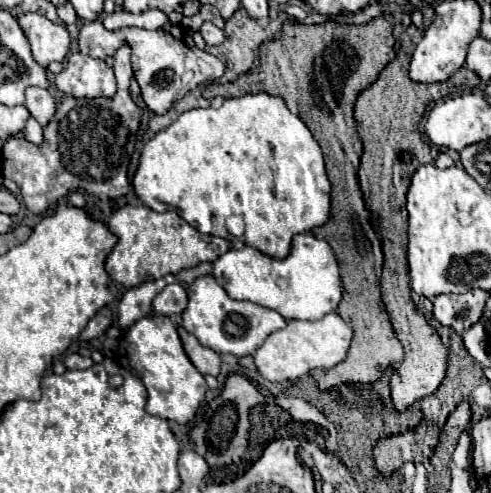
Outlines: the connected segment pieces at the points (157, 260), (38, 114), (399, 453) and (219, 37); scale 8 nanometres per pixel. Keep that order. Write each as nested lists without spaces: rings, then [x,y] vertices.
[[[143,205],[119,207],[107,219],[107,227],[117,235],[119,241],[105,261],[105,271],[111,275],[111,279],[127,289],[161,279],[165,275],[177,275],[181,269],[191,269],[203,261],[213,263],[231,249],[231,241],[199,233],[175,211],[155,213]]]
[[[29,87],[25,91],[25,107],[29,109],[29,113],[45,127],[51,117],[55,115],[55,99],[51,97],[51,93],[47,89],[41,87]]]
[[[409,431],[393,435],[393,437],[387,437],[387,439],[381,439],[375,449],[373,449],[373,455],[375,455],[375,467],[381,475],[391,475],[393,471],[401,469],[401,465],[405,463],[403,459],[403,449],[407,447],[407,439],[411,437]]]
[[[205,21],[205,23],[201,25],[199,33],[203,35],[203,39],[205,39],[205,43],[207,43],[209,47],[211,47],[211,45],[221,45],[223,39],[225,39],[223,31],[221,31],[219,27],[215,27],[213,23],[209,23],[209,21]]]

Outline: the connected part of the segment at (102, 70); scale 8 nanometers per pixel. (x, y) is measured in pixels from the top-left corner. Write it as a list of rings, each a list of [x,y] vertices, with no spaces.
[[[81,51],[69,55],[65,69],[55,75],[53,85],[77,99],[111,99],[117,91],[113,69],[103,59],[83,55]]]

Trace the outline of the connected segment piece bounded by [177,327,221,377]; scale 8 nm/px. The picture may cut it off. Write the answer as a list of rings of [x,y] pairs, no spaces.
[[[177,327],[179,329],[179,335],[181,335],[181,341],[183,341],[183,347],[185,347],[185,353],[187,357],[191,359],[191,363],[197,367],[197,371],[201,375],[213,375],[217,377],[219,375],[219,367],[221,367],[221,357],[219,353],[215,353],[213,349],[209,347],[203,347],[191,333],[187,333],[183,327]]]

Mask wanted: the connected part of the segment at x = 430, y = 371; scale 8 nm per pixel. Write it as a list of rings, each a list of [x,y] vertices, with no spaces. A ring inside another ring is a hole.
[[[383,243],[384,254],[383,271],[380,280],[381,297],[393,329],[403,343],[405,359],[401,361],[399,369],[391,377],[391,399],[397,411],[405,411],[415,401],[433,395],[441,385],[445,371],[447,371],[447,347],[441,343],[437,331],[425,321],[423,315],[415,311],[411,301],[411,287],[409,287],[409,265],[407,261],[407,243]]]

